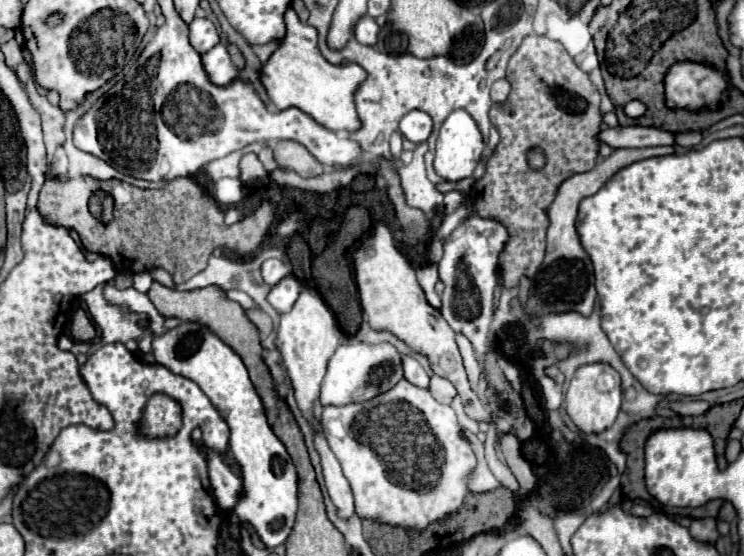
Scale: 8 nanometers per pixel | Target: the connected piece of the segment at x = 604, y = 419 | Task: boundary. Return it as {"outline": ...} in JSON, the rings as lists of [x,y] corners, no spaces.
{"outline":[[[585,364],[579,366],[575,376],[569,382],[567,398],[565,398],[567,414],[571,420],[585,432],[603,432],[609,428],[621,408],[621,378],[619,372],[609,364]]]}

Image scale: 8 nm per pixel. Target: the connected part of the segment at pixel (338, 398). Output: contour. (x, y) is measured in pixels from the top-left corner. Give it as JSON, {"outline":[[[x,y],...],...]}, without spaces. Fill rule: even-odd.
{"outline":[[[389,342],[379,344],[347,344],[339,346],[335,354],[329,360],[327,374],[321,382],[321,406],[345,406],[351,402],[365,402],[373,396],[379,396],[381,392],[387,392],[393,388],[399,380],[403,380],[403,368],[401,368],[401,354],[395,346]]]}

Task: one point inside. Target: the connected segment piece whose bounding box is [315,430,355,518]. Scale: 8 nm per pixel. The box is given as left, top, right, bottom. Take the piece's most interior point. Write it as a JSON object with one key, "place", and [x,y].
{"place":[338,487]}

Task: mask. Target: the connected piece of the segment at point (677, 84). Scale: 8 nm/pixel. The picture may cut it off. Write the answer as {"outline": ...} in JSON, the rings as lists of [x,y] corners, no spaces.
{"outline":[[[677,62],[665,76],[665,96],[671,108],[719,108],[727,86],[723,72],[697,62]]]}

